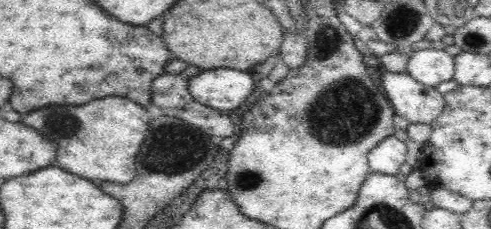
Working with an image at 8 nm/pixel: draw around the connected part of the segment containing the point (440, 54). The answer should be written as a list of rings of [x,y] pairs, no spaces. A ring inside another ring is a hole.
[[[420,49],[409,54],[406,73],[416,82],[436,88],[437,85],[453,79],[454,57],[438,49]]]

